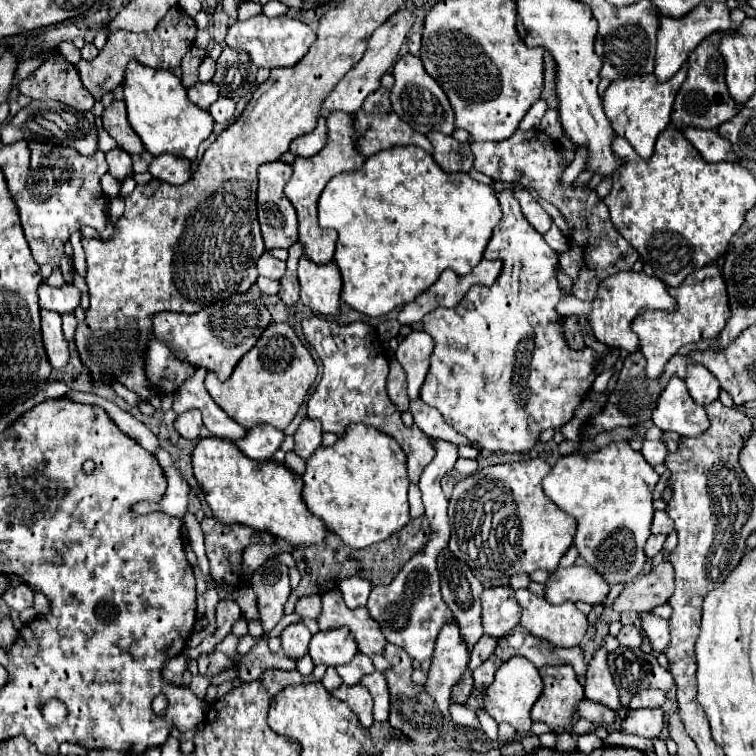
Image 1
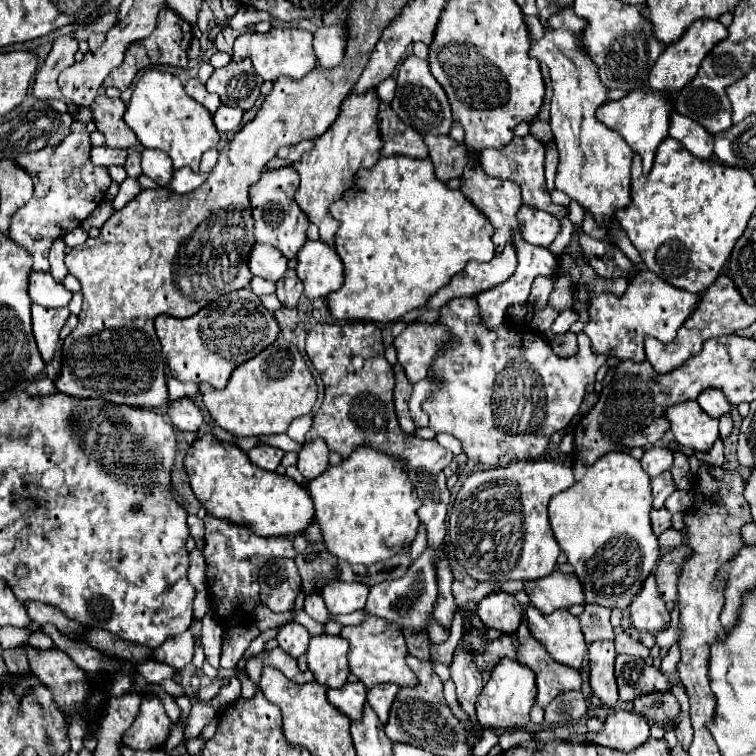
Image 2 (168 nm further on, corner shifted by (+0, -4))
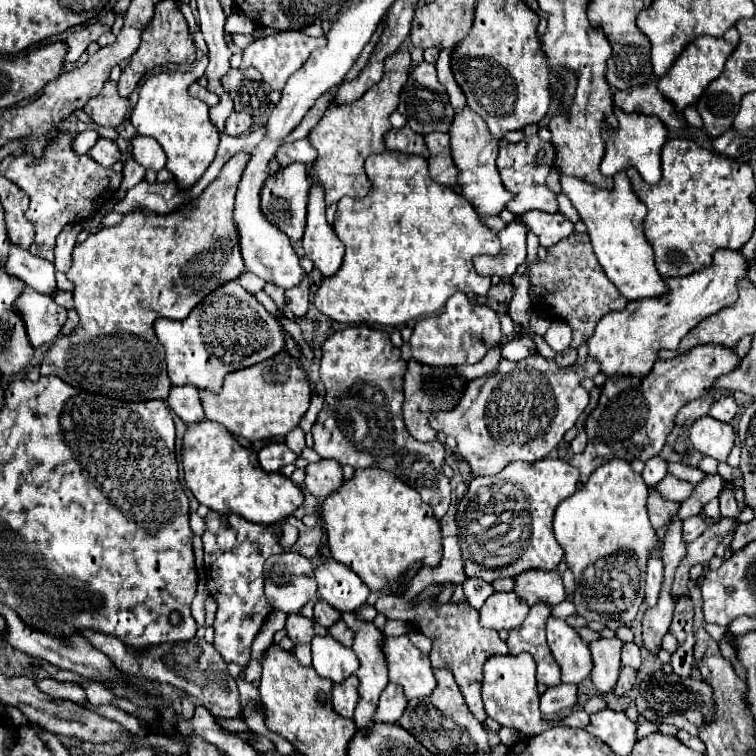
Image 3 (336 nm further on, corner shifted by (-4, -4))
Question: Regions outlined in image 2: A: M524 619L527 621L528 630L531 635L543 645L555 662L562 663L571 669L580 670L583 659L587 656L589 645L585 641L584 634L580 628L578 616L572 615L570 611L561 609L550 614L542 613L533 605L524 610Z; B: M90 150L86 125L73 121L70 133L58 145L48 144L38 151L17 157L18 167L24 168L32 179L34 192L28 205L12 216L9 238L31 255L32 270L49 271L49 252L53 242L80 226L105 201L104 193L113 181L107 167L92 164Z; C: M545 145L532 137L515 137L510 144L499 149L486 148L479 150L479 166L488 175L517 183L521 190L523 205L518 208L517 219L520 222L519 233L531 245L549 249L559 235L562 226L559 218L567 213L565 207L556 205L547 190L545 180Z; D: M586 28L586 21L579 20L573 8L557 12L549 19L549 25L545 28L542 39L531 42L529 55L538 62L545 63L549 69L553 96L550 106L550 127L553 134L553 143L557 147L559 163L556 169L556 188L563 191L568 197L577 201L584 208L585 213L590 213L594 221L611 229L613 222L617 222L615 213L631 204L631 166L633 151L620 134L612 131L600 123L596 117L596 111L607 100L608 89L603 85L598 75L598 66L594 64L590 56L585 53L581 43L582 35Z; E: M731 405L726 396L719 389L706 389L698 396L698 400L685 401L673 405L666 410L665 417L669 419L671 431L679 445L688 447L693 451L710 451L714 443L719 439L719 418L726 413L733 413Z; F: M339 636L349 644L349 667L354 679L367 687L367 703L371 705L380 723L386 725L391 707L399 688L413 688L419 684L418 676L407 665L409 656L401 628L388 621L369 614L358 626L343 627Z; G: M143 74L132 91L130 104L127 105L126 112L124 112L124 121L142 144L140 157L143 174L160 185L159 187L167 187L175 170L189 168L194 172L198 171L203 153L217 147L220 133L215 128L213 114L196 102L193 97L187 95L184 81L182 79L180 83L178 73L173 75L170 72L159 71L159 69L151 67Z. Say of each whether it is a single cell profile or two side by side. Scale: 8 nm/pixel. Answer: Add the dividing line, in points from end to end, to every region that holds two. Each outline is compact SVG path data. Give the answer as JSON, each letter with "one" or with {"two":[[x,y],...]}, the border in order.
{"A":"one","B":"one","C":{"two":[[523,204],[545,210],[559,217]]},"D":"one","E":{"two":[[697,400],[697,404],[709,416],[718,419]]},"F":{"two":[[399,687],[395,683],[380,683],[367,690]]},"G":{"two":[[143,148],[163,151],[170,159],[174,170]]}}

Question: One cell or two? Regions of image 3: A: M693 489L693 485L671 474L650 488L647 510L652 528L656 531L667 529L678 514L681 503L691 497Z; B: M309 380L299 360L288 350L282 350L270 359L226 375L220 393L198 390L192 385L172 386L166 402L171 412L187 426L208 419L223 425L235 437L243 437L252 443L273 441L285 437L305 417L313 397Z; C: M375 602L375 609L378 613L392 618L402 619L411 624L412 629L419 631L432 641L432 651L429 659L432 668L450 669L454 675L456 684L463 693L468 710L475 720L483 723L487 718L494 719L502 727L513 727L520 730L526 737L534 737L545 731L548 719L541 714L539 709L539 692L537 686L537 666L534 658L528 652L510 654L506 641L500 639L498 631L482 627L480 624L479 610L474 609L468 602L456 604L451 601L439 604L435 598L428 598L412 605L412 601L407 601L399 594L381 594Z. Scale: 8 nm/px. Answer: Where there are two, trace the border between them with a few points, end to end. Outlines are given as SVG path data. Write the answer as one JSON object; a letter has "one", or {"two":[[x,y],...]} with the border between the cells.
{"A":{"two":[[652,488],[664,498],[677,501],[680,504]]},"B":{"two":[[199,390],[198,397],[205,418]]},"C":{"two":[[509,654],[496,653],[483,665],[480,696],[482,708],[487,717]]}}

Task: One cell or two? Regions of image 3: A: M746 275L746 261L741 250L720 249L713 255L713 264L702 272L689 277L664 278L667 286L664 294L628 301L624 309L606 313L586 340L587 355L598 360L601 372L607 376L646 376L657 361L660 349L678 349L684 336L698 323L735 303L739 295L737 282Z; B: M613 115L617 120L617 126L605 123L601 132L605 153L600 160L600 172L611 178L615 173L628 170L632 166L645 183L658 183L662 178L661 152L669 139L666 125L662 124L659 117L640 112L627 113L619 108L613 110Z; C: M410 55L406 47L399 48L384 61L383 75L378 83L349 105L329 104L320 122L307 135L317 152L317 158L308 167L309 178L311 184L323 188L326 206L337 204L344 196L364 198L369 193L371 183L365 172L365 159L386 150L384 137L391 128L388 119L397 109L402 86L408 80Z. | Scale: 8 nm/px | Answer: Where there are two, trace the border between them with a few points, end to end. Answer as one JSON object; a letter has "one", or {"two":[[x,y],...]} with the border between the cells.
{"A":"one","B":"one","C":"one"}

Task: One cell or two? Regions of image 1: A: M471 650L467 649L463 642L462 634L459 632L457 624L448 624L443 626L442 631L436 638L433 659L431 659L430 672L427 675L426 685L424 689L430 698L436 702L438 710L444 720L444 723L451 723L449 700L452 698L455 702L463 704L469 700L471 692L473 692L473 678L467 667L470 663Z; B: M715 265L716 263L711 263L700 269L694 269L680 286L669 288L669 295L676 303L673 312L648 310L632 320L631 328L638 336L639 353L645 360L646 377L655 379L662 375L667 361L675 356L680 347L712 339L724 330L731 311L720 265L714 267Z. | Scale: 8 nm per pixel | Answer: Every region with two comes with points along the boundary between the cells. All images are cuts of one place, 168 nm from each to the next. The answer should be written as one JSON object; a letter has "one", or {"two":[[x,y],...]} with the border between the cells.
{"A":{"two":[[466,669],[450,690],[451,697]]},"B":"one"}

